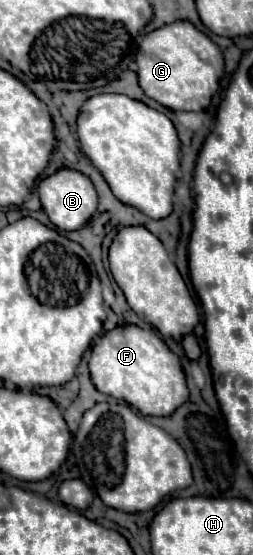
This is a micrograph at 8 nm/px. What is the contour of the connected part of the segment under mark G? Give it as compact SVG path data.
M186 21L168 23L144 35L138 45L136 65L144 93L172 111L204 111L218 91L218 79L224 73L224 59L218 45Z

